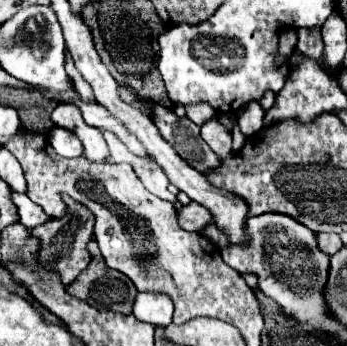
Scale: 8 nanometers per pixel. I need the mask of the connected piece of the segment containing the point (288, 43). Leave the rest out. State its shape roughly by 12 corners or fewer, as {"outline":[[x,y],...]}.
{"outline":[[283,30],[279,50],[285,58],[295,52],[297,30]]}

